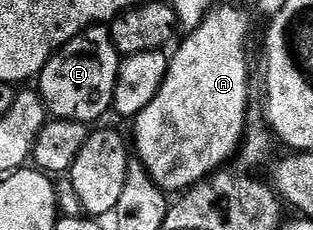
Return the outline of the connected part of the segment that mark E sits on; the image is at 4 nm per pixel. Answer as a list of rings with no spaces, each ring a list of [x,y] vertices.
[[[94,25],[80,31],[75,39],[66,43],[47,61],[39,76],[39,94],[45,110],[53,119],[79,121],[93,125],[96,119],[110,114],[115,97],[115,81],[123,56],[115,49],[105,25]]]

